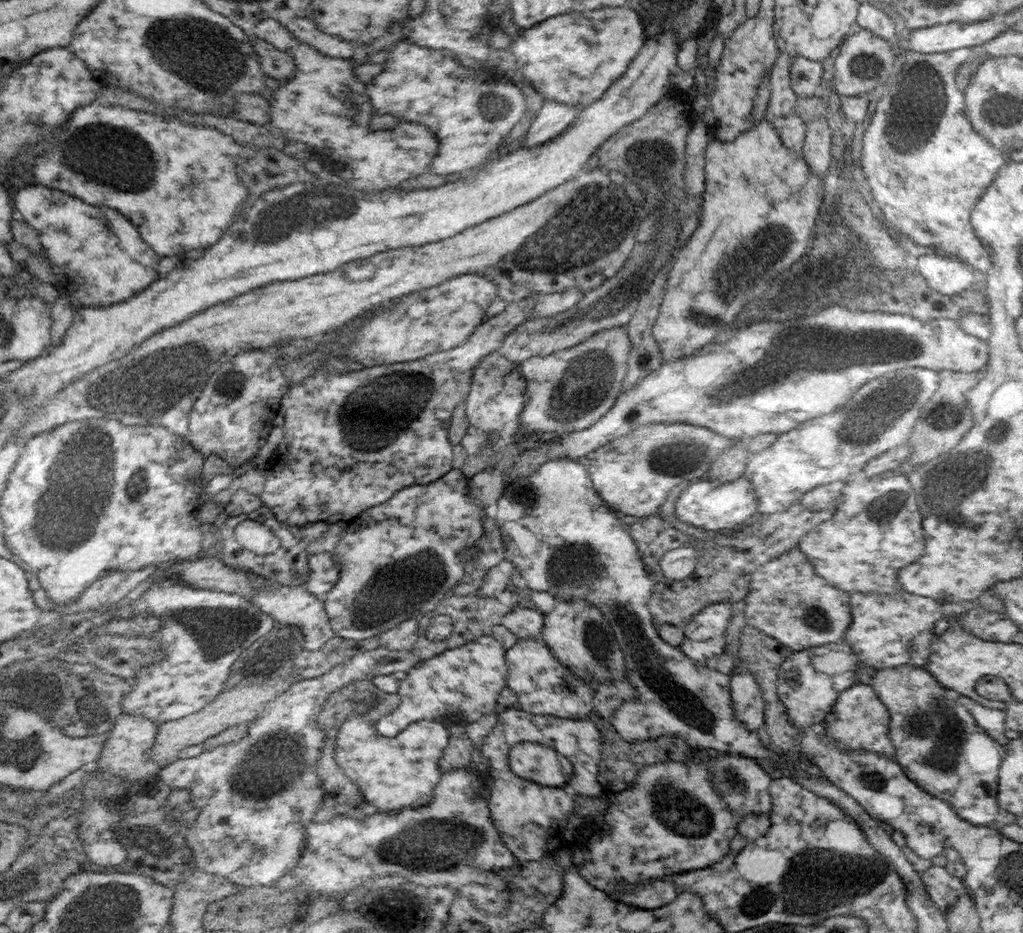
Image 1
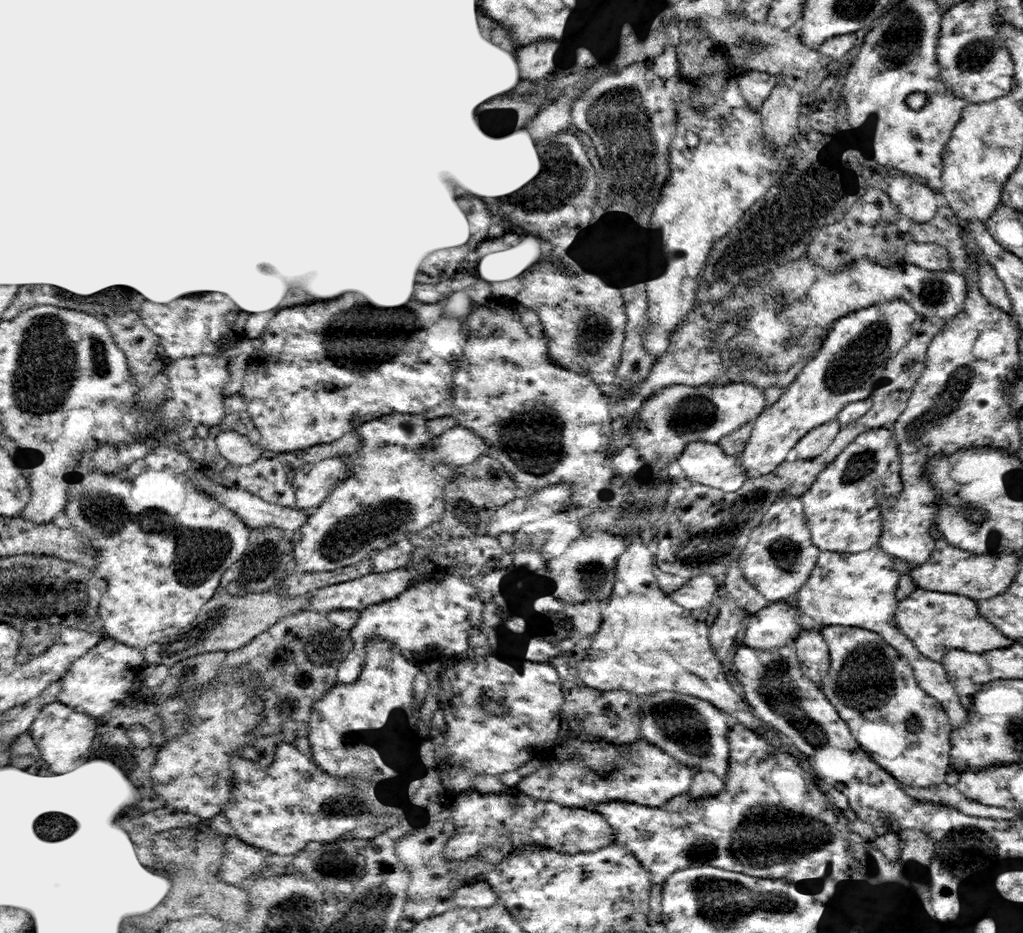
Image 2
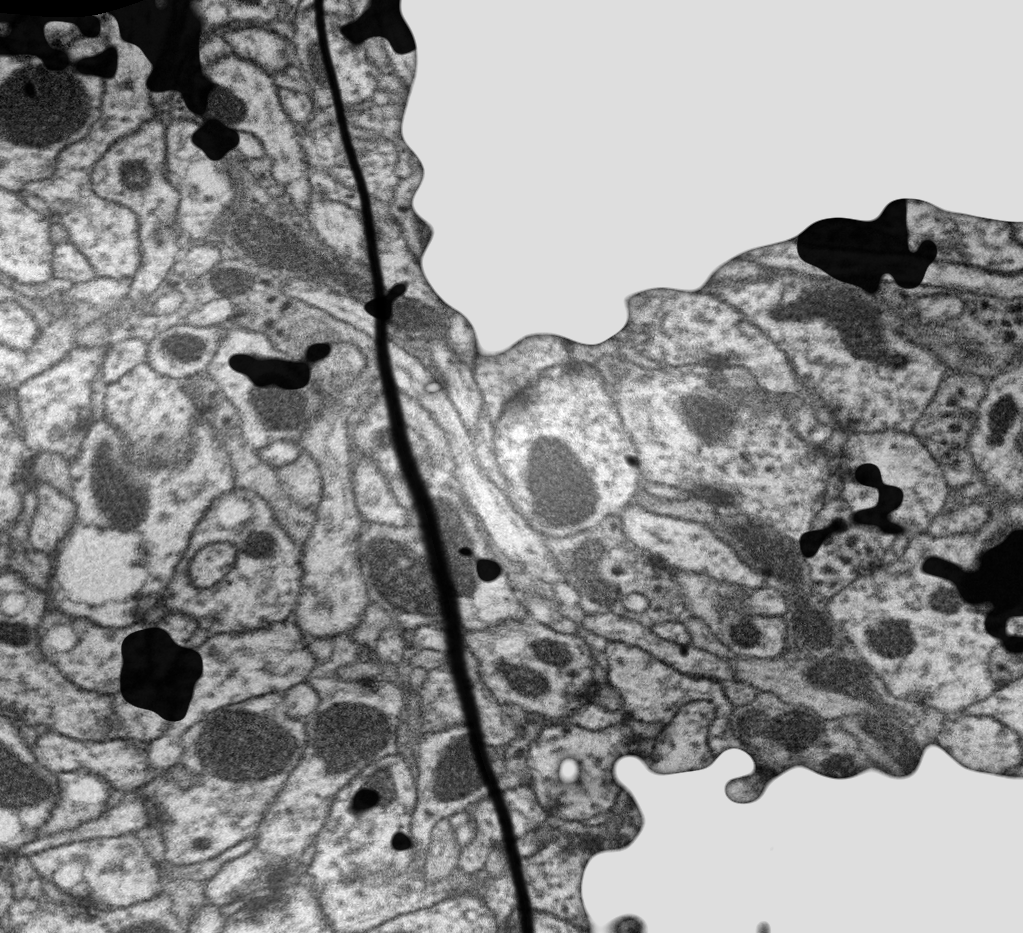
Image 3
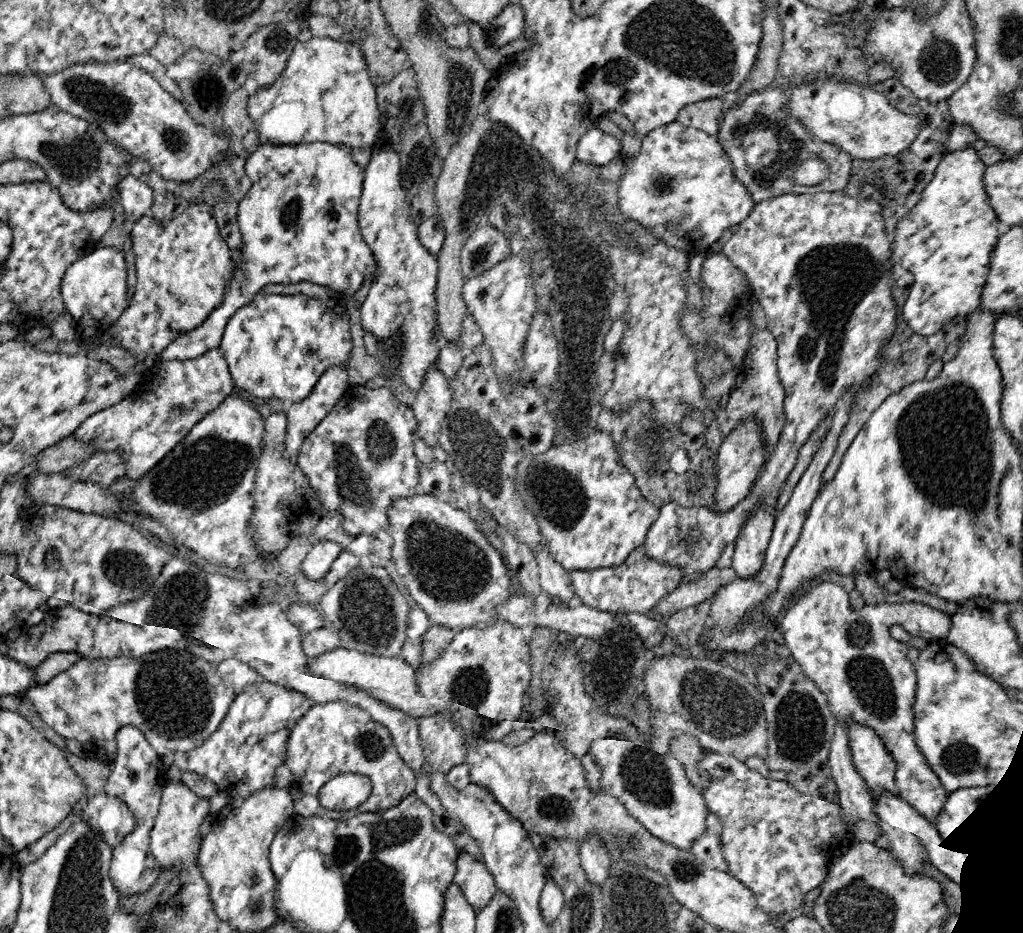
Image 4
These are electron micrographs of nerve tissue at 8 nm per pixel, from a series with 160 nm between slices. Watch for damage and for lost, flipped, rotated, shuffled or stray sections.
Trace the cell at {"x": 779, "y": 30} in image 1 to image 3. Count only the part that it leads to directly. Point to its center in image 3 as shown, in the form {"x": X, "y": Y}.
{"x": 267, "y": 51}

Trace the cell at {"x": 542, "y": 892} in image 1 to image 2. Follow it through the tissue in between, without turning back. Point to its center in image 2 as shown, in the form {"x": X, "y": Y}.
{"x": 435, "y": 881}

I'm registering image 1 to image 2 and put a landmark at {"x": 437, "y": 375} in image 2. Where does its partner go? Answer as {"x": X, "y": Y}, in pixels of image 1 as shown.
{"x": 447, "y": 439}

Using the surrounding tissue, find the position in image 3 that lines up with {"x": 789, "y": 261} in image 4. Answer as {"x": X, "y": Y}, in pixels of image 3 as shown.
{"x": 853, "y": 362}

